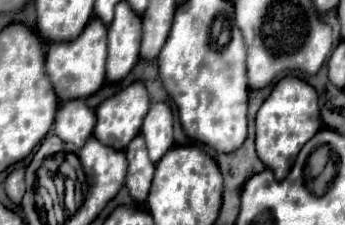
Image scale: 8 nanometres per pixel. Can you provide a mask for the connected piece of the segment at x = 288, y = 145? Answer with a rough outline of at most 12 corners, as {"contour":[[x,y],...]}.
{"contour":[[288,75],[256,113],[256,153],[284,179],[322,121],[316,89]]}

